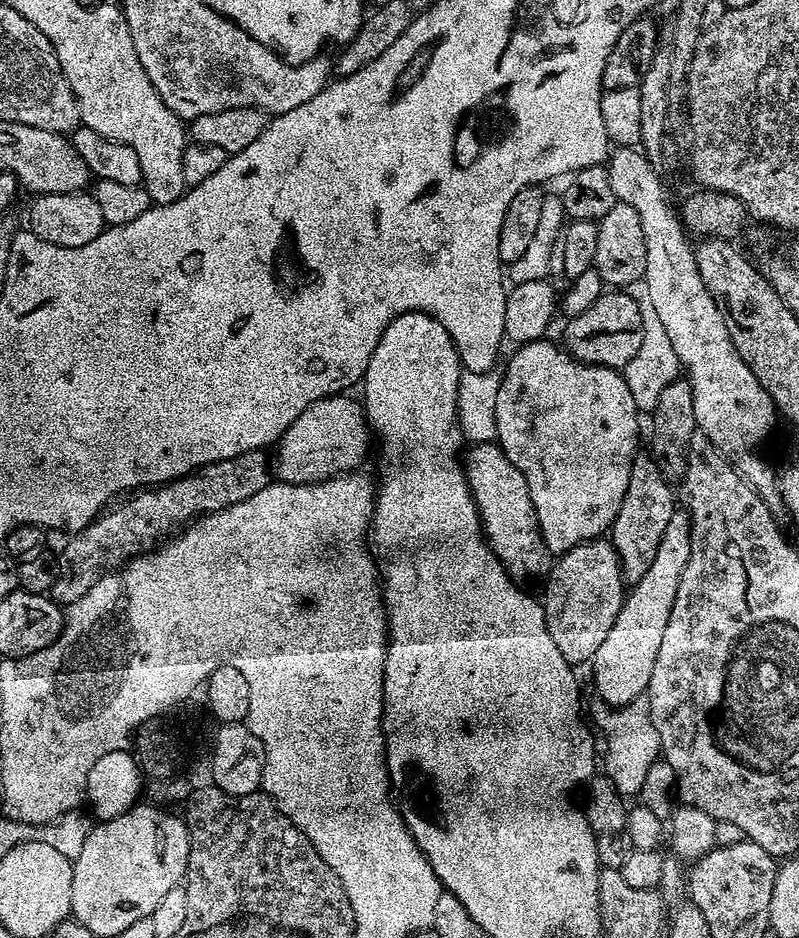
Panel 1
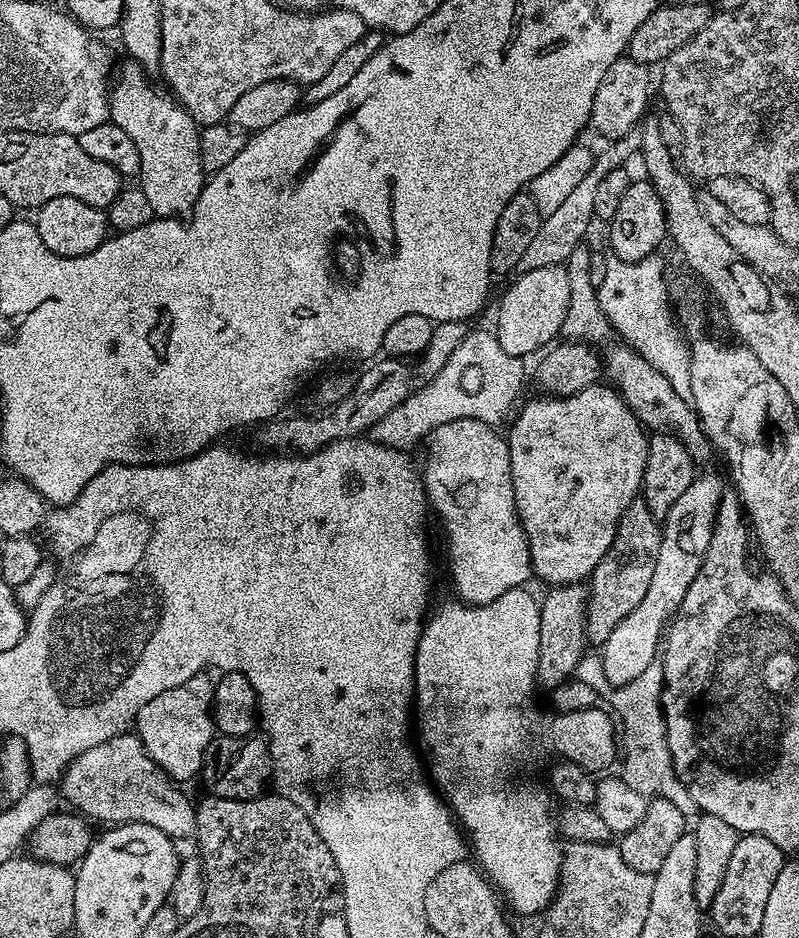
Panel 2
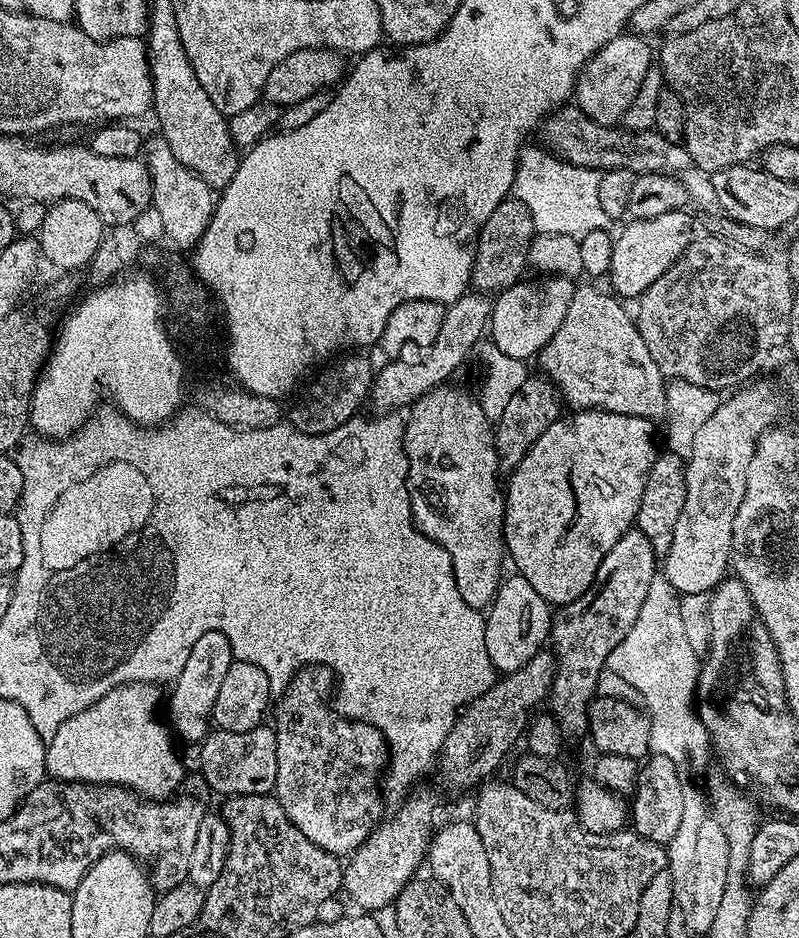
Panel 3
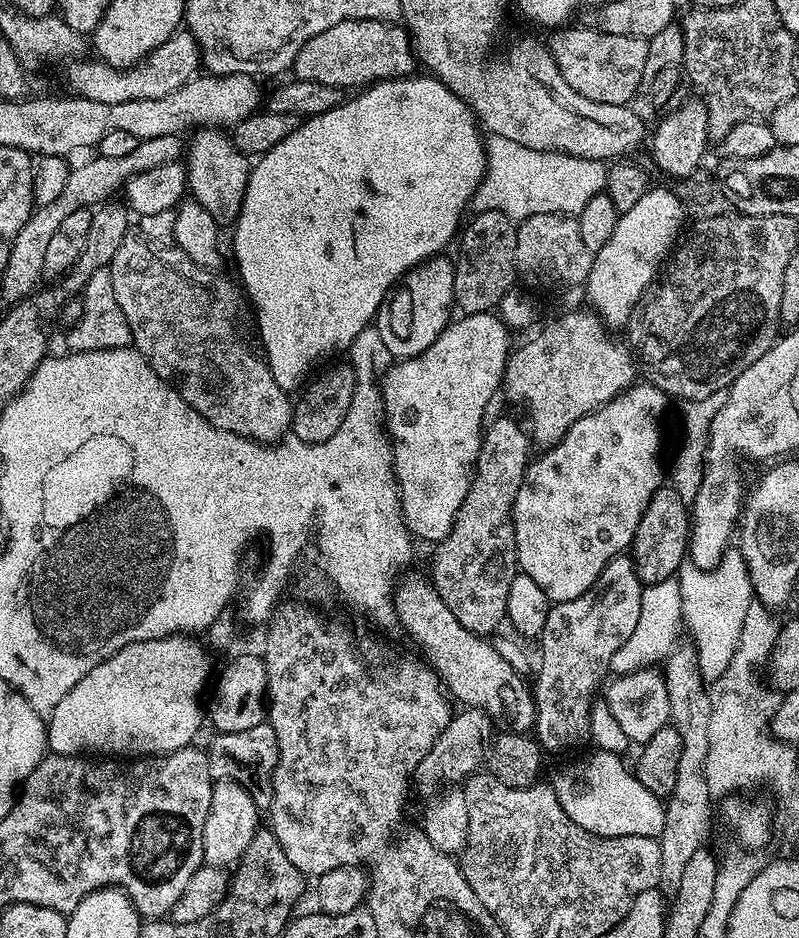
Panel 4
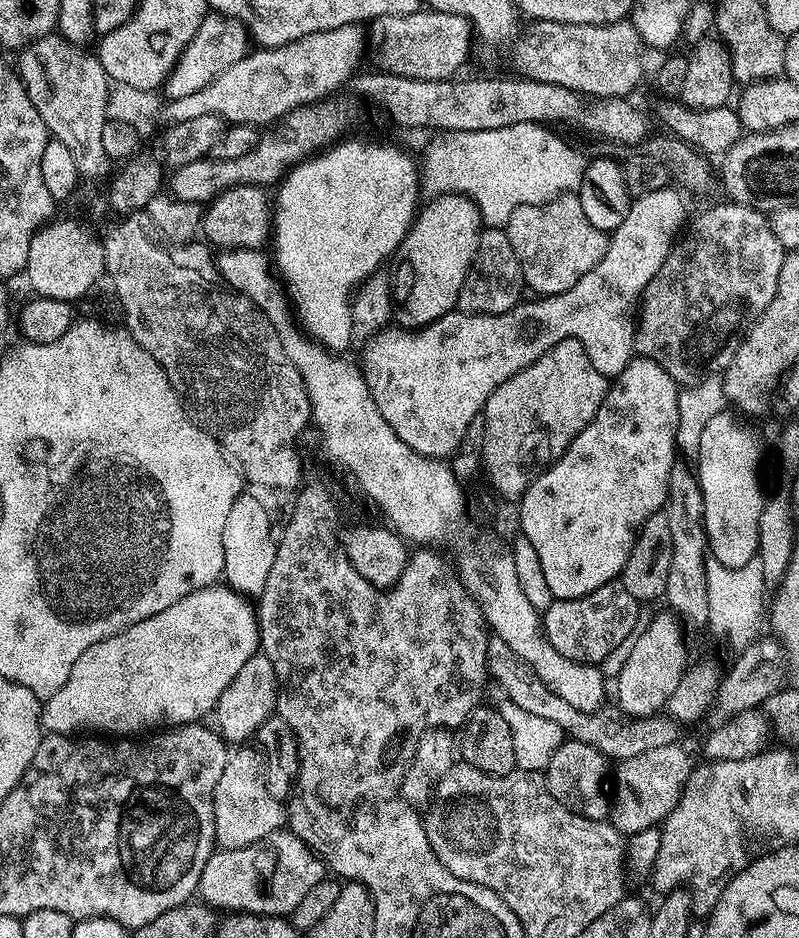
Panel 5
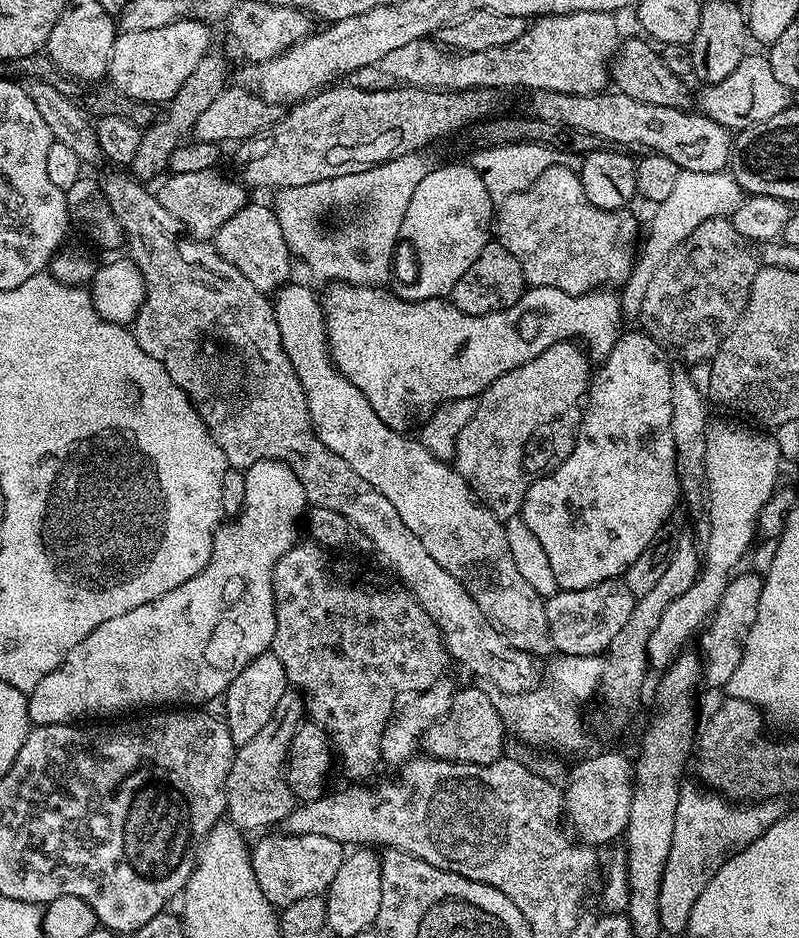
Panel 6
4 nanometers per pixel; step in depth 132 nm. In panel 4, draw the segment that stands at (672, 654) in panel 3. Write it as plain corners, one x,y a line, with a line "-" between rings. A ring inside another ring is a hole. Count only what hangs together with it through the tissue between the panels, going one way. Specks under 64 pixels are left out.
677,577
666,578
666,582
645,584
642,590
642,614
638,614
638,626
634,626
634,634
630,634
630,638
626,638
626,642
622,642
618,650
614,650
611,671
623,674
659,665
678,642
679,636
676,635
682,632
682,621
682,594
679,593

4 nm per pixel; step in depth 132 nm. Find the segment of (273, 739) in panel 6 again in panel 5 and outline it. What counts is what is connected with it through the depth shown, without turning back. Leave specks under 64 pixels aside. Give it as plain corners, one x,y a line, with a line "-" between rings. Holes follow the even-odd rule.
240,746
229,755
226,762
226,770
222,770
222,778
218,778
218,786
214,790
214,830
216,831
216,843
221,849
241,848
250,846
271,832
279,832
286,824
286,808
279,800
275,800
266,790
266,778
264,777
264,758
255,747

